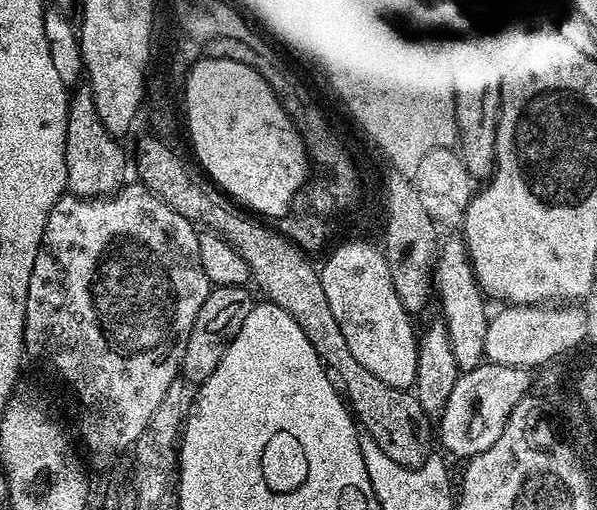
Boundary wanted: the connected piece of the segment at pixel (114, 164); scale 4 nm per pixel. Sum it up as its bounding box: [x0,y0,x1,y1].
[66,86,124,200]

